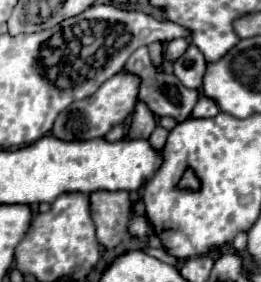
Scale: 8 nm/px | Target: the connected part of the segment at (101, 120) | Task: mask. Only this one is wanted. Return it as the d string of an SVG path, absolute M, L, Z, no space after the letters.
M120 70L112 78L108 78L92 96L78 100L70 104L64 112L58 114L52 134L60 140L92 140L92 138L102 138L106 136L116 124L122 124L128 114L134 110L134 104L138 100L140 92L140 76Z

